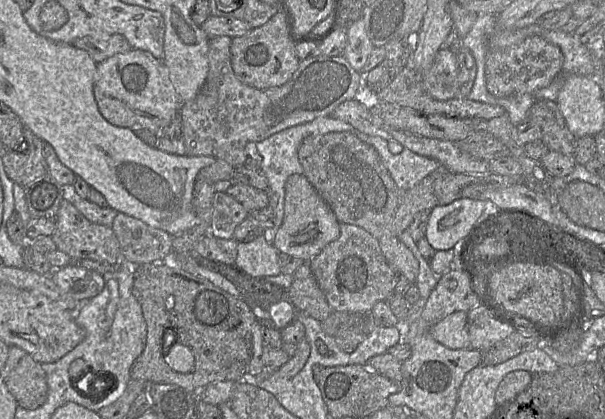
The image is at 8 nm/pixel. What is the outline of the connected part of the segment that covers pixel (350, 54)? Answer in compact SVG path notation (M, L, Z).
M362 18L347 26L347 45L344 56L351 67L359 73L364 68L374 49Z

